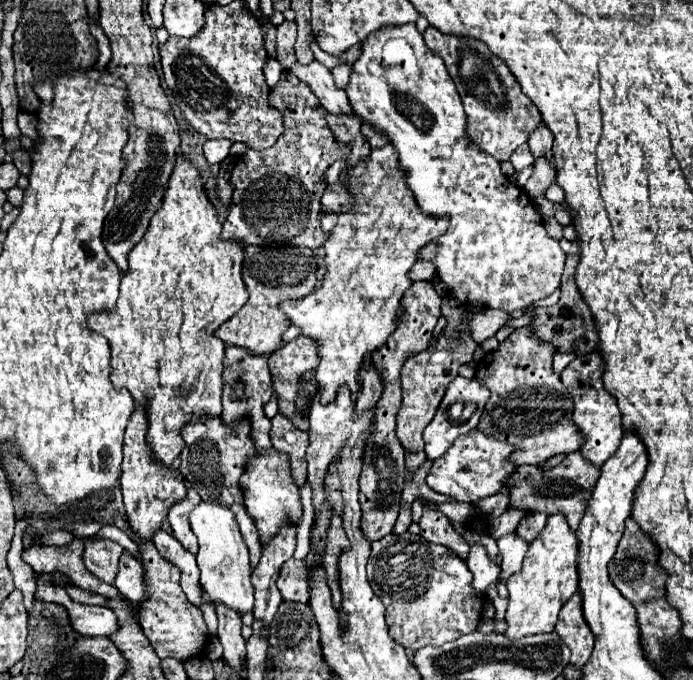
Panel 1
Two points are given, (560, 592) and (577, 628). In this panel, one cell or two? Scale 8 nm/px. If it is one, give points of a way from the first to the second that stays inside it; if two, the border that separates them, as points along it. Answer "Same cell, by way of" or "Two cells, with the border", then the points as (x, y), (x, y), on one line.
Two cells, with the border (554, 631), (562, 606), (564, 606), (564, 604), (577, 591), (579, 591)

